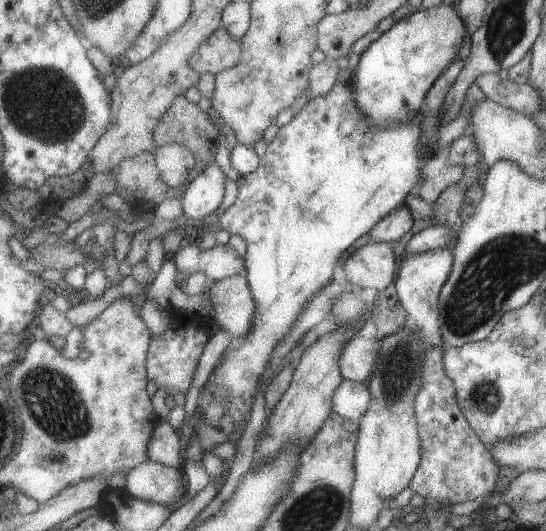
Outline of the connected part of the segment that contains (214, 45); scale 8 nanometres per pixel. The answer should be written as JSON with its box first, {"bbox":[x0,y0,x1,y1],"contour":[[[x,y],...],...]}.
{"bbox":[192,27,244,75],"contour":[[[224,27],[202,44],[195,58],[192,58],[192,66],[201,75],[206,73],[219,75],[222,71],[238,66],[242,58],[244,58],[243,41],[238,40]]]}

